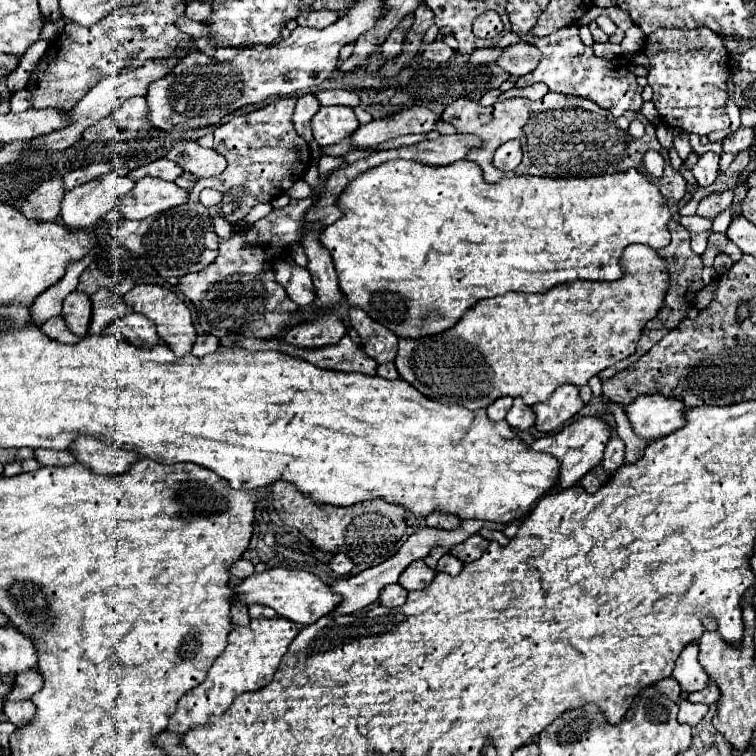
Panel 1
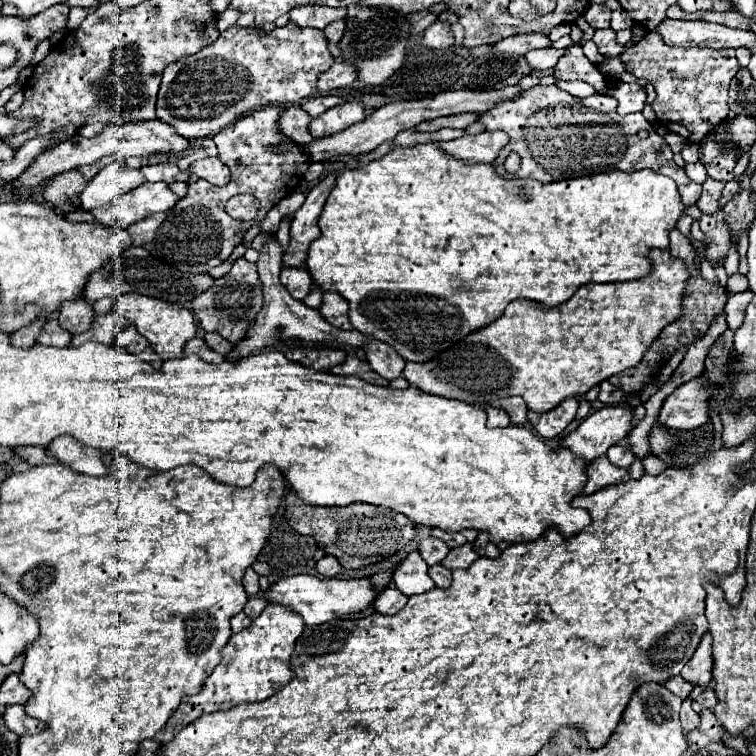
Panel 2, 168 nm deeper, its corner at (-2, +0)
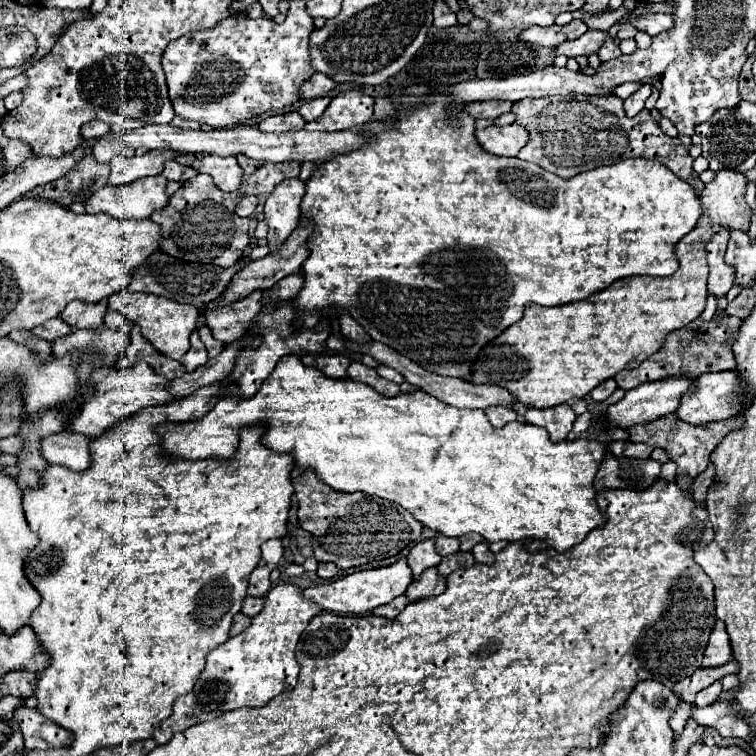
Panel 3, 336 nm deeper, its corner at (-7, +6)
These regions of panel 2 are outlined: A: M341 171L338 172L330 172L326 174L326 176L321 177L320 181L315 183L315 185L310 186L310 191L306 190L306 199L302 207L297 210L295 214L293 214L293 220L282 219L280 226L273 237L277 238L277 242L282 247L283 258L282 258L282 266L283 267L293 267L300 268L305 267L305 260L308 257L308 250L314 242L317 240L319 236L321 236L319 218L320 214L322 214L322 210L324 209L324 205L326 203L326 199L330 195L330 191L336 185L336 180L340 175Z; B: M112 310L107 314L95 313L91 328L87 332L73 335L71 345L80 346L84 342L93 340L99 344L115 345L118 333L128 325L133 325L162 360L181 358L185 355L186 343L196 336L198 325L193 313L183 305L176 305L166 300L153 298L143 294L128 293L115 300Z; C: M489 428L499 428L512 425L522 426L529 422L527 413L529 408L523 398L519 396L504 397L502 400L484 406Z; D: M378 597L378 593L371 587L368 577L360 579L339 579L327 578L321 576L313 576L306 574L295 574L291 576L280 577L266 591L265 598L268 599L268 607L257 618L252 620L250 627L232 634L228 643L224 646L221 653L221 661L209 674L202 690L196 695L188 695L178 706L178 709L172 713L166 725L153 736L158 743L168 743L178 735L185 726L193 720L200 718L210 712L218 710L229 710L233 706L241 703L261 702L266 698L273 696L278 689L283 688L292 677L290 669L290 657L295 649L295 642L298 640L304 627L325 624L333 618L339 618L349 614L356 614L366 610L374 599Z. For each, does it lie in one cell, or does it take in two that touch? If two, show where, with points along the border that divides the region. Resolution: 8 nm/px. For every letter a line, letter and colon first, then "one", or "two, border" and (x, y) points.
A: two, border (292, 220), (289, 226), (289, 244), (284, 253)
B: two, border (111, 311), (125, 317), (131, 324)
C: two, border (488, 406), (501, 407), (508, 414), (510, 422)
D: two, border (271, 603), (279, 603), (291, 608), (301, 618), (305, 626)

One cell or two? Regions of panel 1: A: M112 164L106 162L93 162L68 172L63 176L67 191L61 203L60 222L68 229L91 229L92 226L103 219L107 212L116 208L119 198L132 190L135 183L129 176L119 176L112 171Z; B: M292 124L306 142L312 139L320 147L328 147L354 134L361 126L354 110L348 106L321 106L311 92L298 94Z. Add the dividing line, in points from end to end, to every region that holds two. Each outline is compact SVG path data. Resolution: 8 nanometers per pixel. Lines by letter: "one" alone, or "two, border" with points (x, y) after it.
A: two, border (110, 172), (103, 173), (67, 191)
B: two, border (320, 107), (310, 120), (310, 134), (313, 138)

